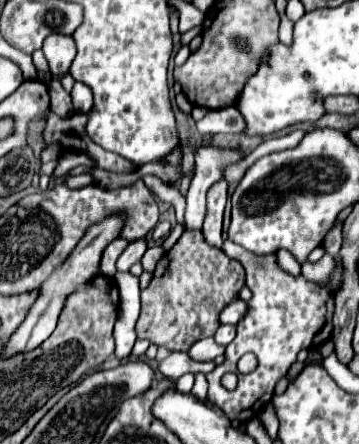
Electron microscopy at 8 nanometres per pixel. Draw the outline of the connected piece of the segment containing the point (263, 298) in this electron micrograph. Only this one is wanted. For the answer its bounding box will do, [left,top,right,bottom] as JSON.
[206,239,342,423]

